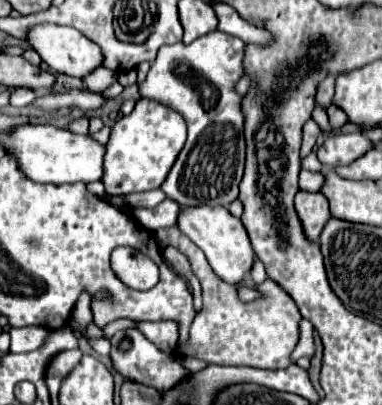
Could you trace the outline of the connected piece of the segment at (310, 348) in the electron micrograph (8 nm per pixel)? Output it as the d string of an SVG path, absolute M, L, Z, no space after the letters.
M303 319L303 321L301 321L301 339L299 339L297 347L295 347L295 355L291 355L291 357L293 357L293 361L297 361L299 357L315 355L313 331L315 331L315 329L313 329L313 325L311 325L307 319Z

